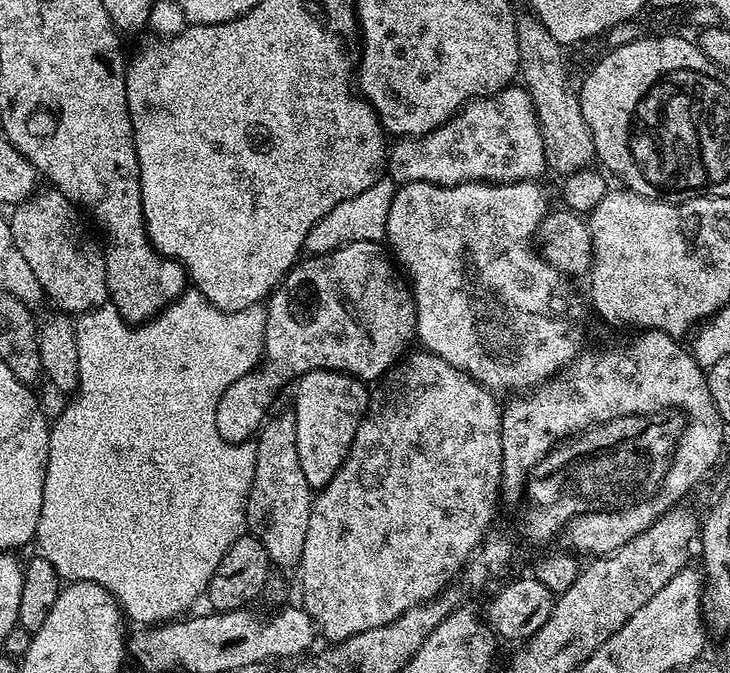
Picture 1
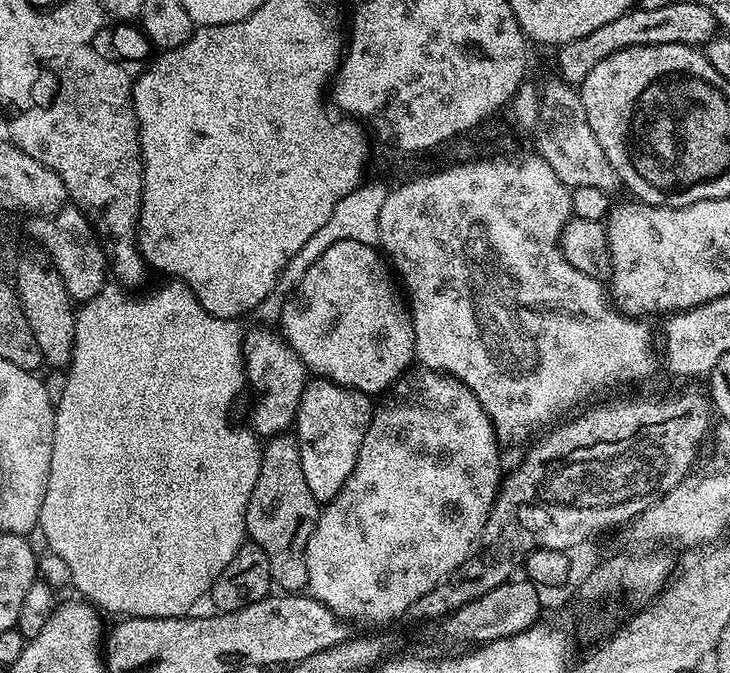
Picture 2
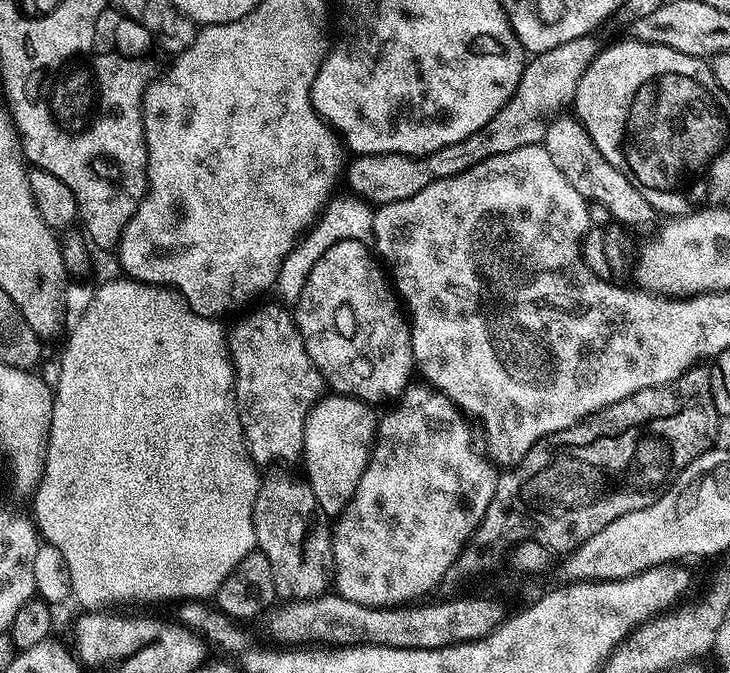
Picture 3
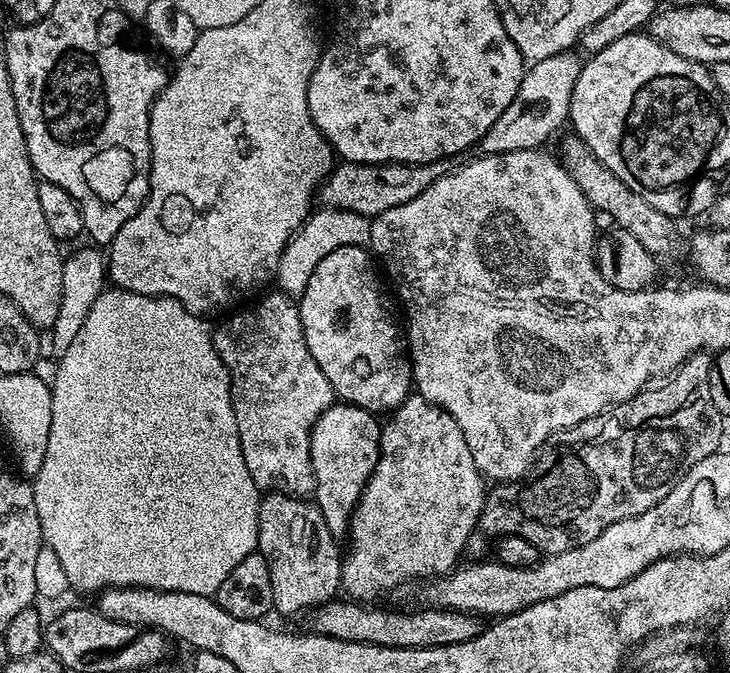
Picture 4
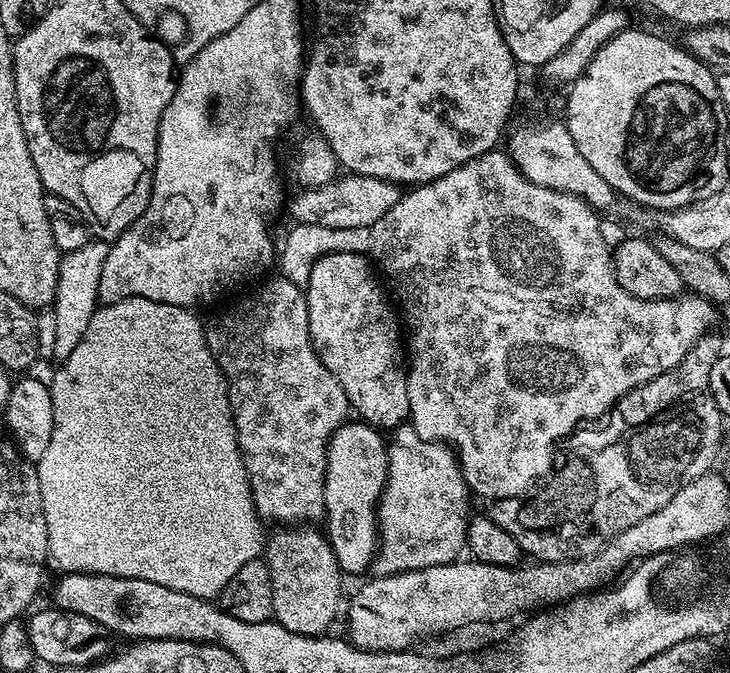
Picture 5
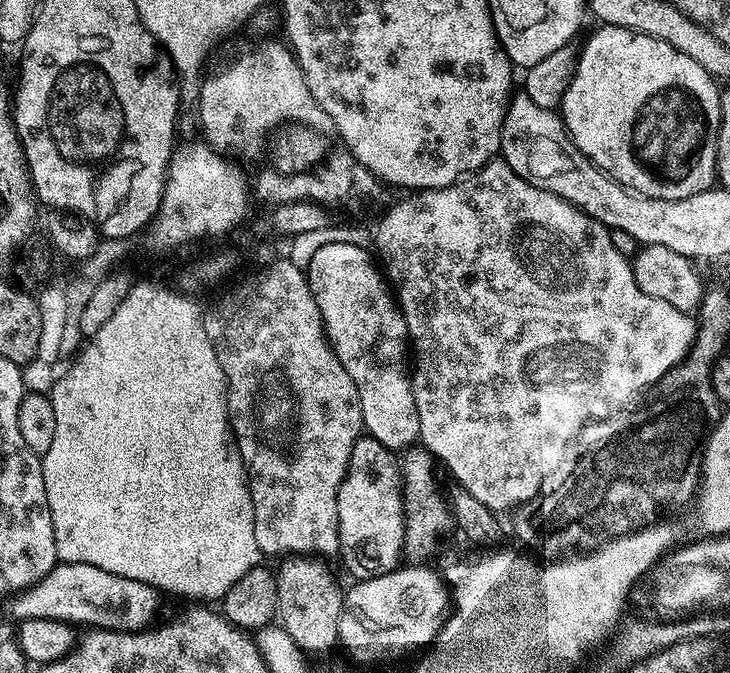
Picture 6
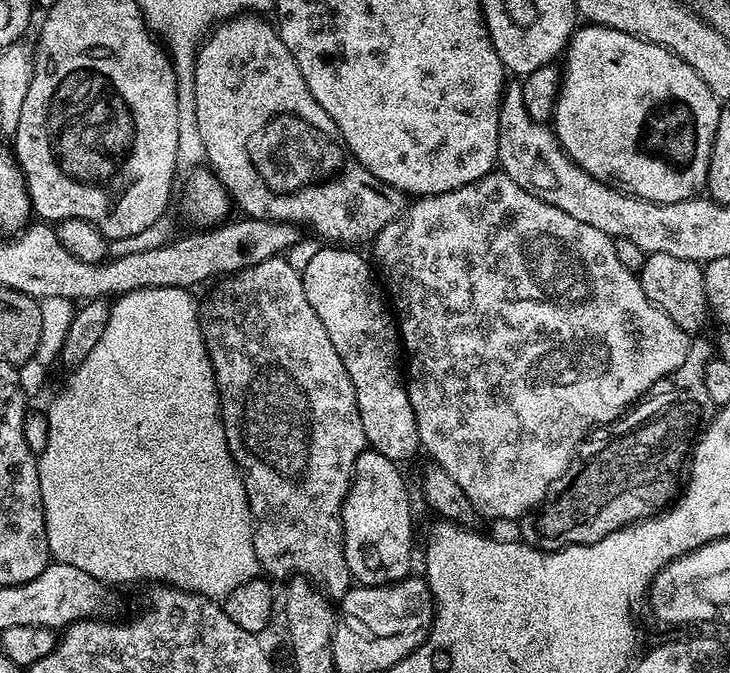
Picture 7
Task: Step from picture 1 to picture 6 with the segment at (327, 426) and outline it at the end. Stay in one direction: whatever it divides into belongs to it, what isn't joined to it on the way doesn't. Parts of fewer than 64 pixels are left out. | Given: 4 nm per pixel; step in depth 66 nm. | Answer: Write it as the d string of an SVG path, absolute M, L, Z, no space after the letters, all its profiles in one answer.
M361 435L352 446L348 458L348 471L340 483L336 498L338 510L338 538L340 539L339 559L344 559L344 568L356 580L369 580L392 572L402 556L404 541L404 499L402 497L402 481L400 465L393 449L382 446L373 436Z

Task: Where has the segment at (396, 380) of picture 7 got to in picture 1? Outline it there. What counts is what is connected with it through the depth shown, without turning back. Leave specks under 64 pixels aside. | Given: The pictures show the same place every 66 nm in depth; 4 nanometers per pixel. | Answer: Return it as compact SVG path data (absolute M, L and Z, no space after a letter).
M354 241L352 244L343 244L340 248L324 255L309 255L307 258L301 259L288 271L287 276L280 281L278 287L272 291L272 295L266 301L266 307L268 309L266 332L288 332L288 336L284 336L284 340L276 340L276 344L280 344L280 352L284 352L284 360L288 360L288 368L308 369L308 364L320 364L323 368L346 372L349 376L356 377L357 380L376 382L413 347L413 345L411 346L412 340L414 344L417 339L416 300L412 296L411 287L398 271L397 265L390 259L389 253L374 241Z

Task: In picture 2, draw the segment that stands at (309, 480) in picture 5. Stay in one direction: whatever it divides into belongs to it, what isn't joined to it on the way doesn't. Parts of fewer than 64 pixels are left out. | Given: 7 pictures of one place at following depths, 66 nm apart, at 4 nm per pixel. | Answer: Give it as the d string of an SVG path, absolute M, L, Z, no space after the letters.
M260 327L264 328L252 328L244 332L244 374L246 382L257 387L256 401L250 415L251 430L261 438L271 438L287 433L295 425L296 411L304 386L310 379L310 372L275 327Z

